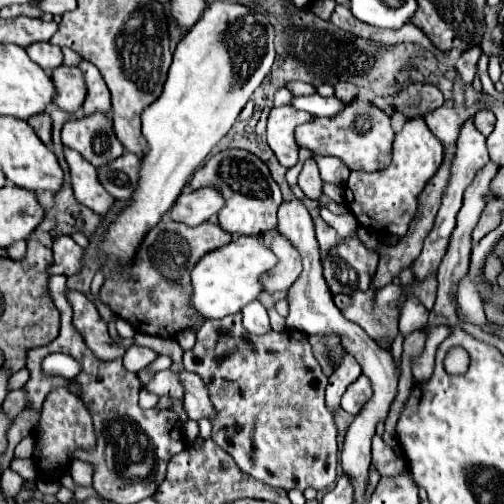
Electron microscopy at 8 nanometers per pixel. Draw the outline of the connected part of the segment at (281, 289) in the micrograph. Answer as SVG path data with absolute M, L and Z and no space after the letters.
M275 234L271 252L277 256L279 262L275 268L271 268L271 272L265 272L259 282L263 284L263 292L269 296L285 294L301 274L301 260L291 242L281 234Z

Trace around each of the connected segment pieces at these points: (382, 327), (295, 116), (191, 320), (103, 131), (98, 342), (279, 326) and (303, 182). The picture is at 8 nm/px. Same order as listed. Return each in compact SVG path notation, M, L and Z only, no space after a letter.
M387 284L381 288L379 294L375 294L371 288L367 292L353 292L351 294L353 304L343 310L343 314L357 322L373 340L381 340L389 336L391 340L397 336L397 298L399 292L393 290L393 284Z
M281 106L271 110L269 122L267 122L267 142L275 152L277 160L285 168L291 168L297 164L299 146L293 138L293 130L297 124L303 124L309 120L311 120L309 112L295 110L293 106Z
M161 220L155 228L149 230L137 252L135 268L131 272L133 280L121 280L121 272L111 272L109 280L105 280L99 290L99 300L119 318L129 320L135 332L141 334L173 338L185 328L197 328L201 326L203 318L199 318L197 312L189 306L189 272L201 256L227 242L231 242L231 234L223 232L213 222L203 222L195 228L189 228L185 224Z
M93 112L91 116L69 120L61 130L61 140L95 168L109 164L125 152L115 136L111 116L105 112Z
M67 290L65 296L67 296L67 300L69 300L71 308L73 308L73 326L83 336L83 340L91 348L91 352L99 360L121 358L125 354L125 350L115 346L115 342L109 338L107 324L99 316L95 304L91 300L87 300L77 290Z
M274 305L267 308L268 315L270 318L270 324L273 330L276 332L282 332L286 328L285 324L285 318L280 316L278 312L276 311L276 308Z
M313 158L305 160L303 170L299 174L299 188L305 192L307 198L317 200L321 196L321 184L323 184L323 180L319 178L319 170L317 170L315 160Z

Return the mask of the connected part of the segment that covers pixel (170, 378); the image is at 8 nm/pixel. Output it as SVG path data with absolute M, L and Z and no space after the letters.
M173 368L157 372L151 384L147 384L145 388L159 396L175 396L175 398L183 396L183 384L179 382L179 370L173 370Z

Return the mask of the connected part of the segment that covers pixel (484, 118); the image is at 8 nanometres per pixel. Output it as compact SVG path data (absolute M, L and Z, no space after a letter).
M481 110L481 112L477 112L473 116L473 124L483 136L489 136L493 132L493 128L495 128L495 114L489 112L489 110Z

